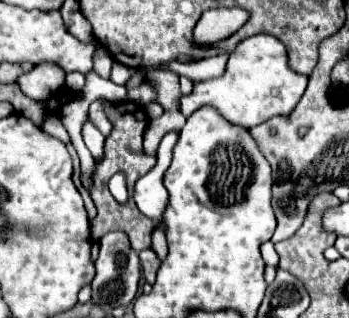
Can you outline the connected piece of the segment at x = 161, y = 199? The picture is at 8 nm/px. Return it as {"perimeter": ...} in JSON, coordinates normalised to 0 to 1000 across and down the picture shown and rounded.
{"perimeter":[[[510,418],[470,425],[470,437],[458,443],[453,487],[447,487],[447,519],[413,557],[401,557],[384,588],[384,632],[390,632],[395,657],[447,701],[458,695],[458,682],[476,657],[476,638],[481,638],[481,601],[476,601],[464,563],[487,519],[493,462],[499,462],[504,437],[510,437]]]}

